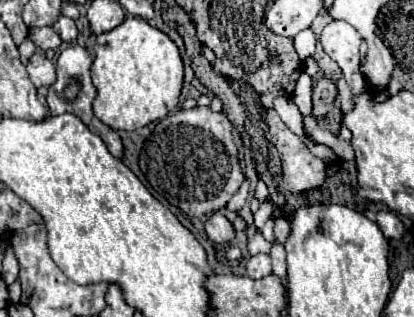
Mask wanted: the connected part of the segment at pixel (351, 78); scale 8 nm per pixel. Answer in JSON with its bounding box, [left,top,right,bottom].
[320,20,366,94]

